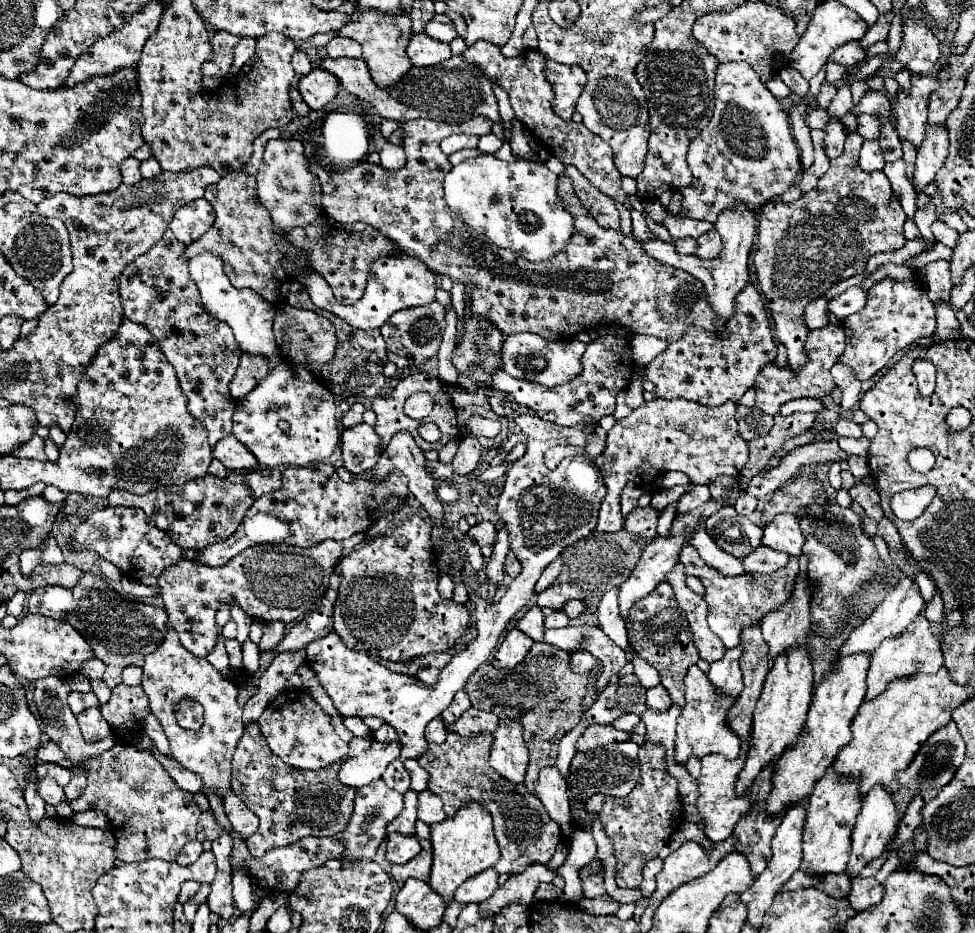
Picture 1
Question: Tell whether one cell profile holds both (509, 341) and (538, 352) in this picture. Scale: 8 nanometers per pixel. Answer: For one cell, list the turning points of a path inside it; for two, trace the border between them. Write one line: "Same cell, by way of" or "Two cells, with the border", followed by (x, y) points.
Same cell, by way of (528, 339)

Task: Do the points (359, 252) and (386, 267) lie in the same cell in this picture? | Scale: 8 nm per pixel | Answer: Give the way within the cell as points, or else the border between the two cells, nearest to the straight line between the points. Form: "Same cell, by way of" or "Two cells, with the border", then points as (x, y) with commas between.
Two cells, with the border (360, 298), (364, 295), (367, 283), (369, 282), (370, 268), (375, 261), (383, 257), (399, 258), (404, 255)

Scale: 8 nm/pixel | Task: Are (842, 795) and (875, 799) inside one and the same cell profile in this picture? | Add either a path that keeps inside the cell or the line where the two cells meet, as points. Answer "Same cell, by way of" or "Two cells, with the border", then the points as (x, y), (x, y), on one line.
Two cells, with the border (845, 873), (848, 860), (850, 859), (851, 831), (854, 827), (855, 819), (858, 818), (859, 811), (861, 810), (863, 797)

